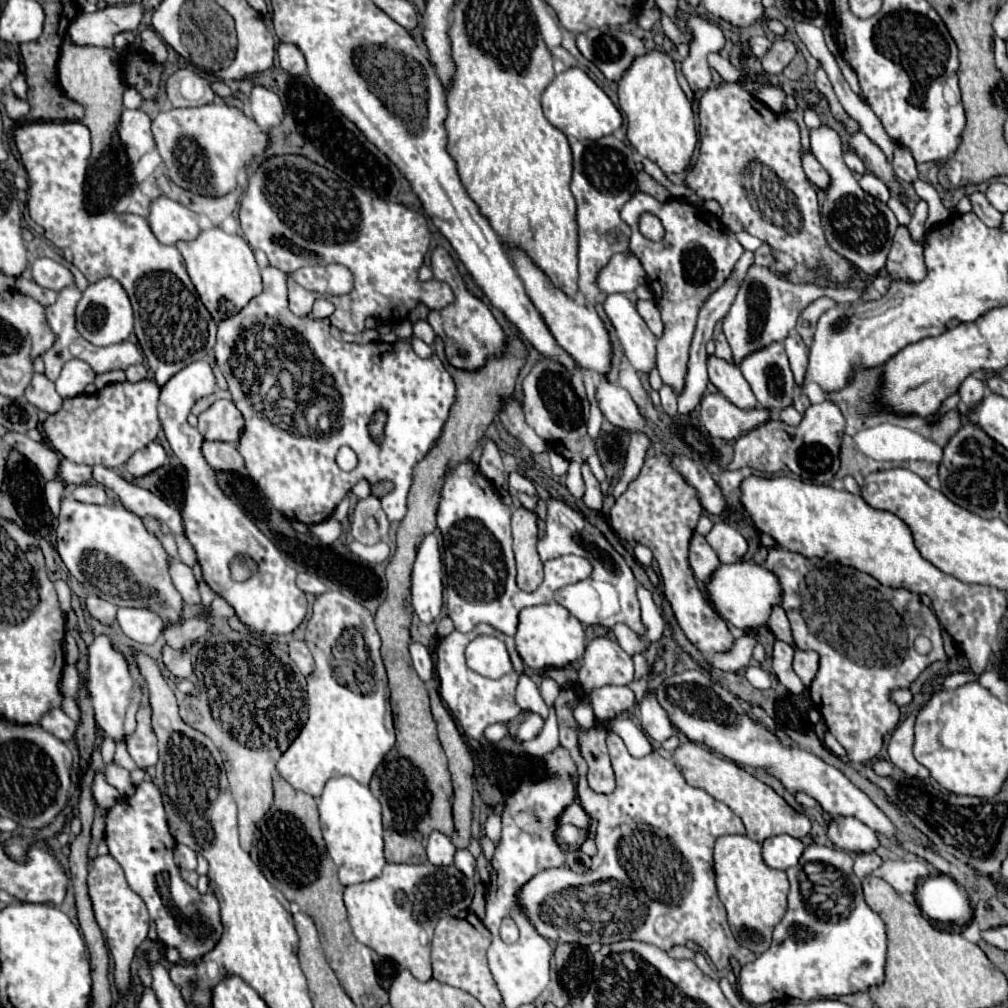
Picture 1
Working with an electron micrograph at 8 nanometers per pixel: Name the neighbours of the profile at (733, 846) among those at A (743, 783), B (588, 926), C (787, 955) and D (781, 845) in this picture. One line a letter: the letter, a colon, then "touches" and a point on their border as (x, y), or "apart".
A: touches (752, 839)
B: touches (721, 901)
C: touches (783, 914)
D: touches (765, 861)

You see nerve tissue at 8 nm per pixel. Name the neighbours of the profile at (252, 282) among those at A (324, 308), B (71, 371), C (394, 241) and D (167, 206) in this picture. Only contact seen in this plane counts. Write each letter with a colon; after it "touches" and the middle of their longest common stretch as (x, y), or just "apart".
A: apart
B: apart
C: touches (247, 242)
D: touches (188, 239)

